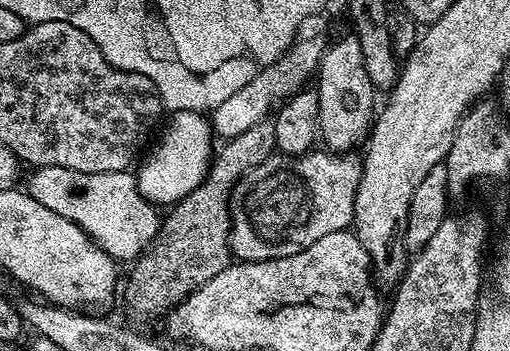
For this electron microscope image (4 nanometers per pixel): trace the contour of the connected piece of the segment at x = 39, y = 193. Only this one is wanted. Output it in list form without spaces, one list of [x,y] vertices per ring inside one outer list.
[[[49,166],[35,168],[32,173],[27,184],[25,180],[25,191],[43,206],[49,206],[81,226],[86,235],[95,239],[96,245],[116,262],[131,262],[136,256],[142,256],[147,245],[159,234],[160,209],[140,194],[138,179],[130,171],[85,174],[61,166]]]

